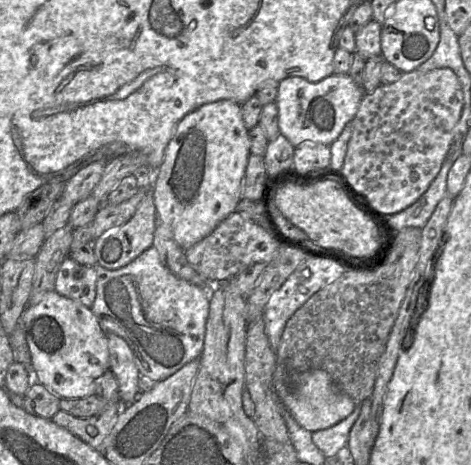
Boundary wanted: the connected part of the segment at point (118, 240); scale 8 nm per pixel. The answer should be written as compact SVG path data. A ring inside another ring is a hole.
M148 192L125 224L104 232L93 241L97 264L110 270L122 268L153 246L157 211Z

